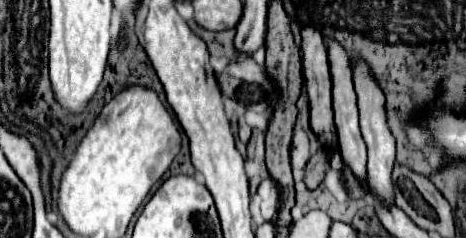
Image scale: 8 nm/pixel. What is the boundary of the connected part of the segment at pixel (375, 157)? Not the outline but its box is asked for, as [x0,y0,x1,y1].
[352,59,396,203]

